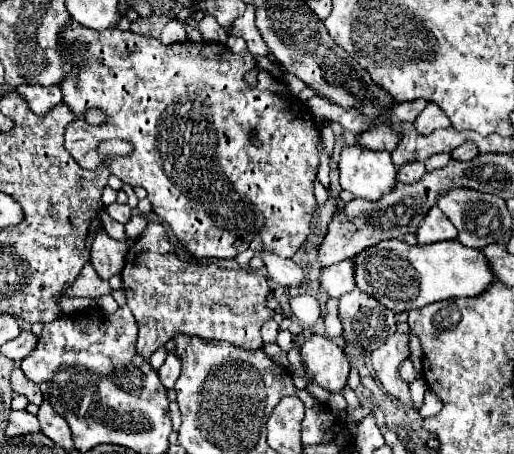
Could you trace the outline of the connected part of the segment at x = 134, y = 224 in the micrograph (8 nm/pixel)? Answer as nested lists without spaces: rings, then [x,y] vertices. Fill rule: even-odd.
[[[135,214],[135,216],[125,224],[125,232],[127,232],[129,238],[139,238],[141,232],[145,230],[145,226],[147,226],[147,218],[141,216],[141,214]]]

